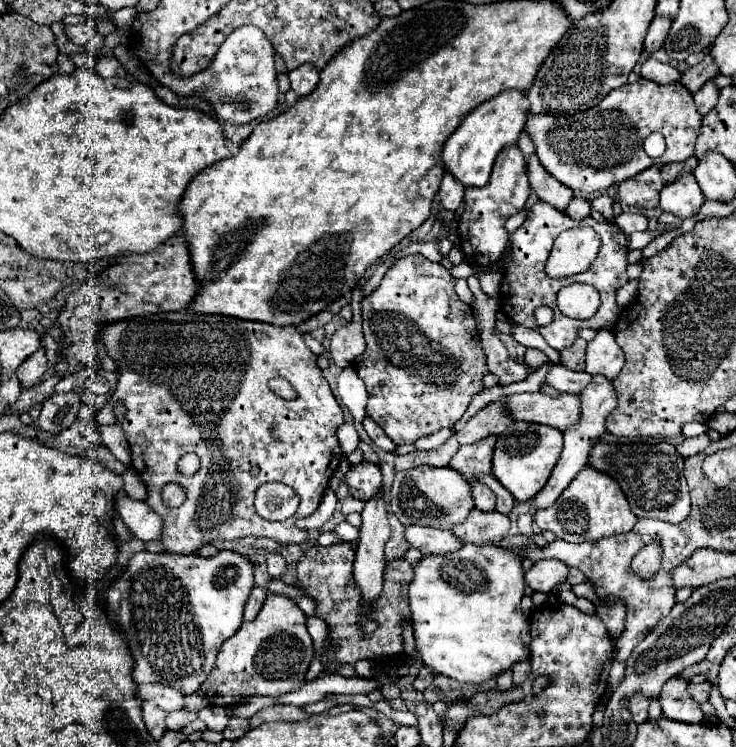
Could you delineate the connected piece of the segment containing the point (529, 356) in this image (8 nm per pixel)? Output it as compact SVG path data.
M528 349L524 361L526 361L526 365L530 365L530 367L540 367L540 365L544 365L544 363L550 363L550 359L548 359L542 351L538 351L538 349Z

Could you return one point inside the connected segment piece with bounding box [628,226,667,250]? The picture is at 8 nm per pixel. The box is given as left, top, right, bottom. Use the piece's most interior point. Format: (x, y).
(637, 240)

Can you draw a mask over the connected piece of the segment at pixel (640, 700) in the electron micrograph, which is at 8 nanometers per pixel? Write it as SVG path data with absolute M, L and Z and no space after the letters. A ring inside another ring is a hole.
M630 695L628 711L630 711L634 723L644 723L648 719L648 705L650 705L648 697L644 697L644 695Z

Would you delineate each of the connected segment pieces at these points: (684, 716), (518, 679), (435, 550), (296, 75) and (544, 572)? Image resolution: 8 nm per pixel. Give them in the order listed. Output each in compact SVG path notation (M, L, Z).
M676 675L662 687L662 695L658 697L664 717L682 721L682 723L702 723L706 715L702 713L700 705L688 693L688 681L682 675Z
M529 661L516 663L512 667L513 686L520 686L531 673L531 666Z
M412 525L406 527L406 541L420 549L424 555L444 555L458 551L464 543L448 529L430 529L430 527L420 527Z
M300 65L298 69L290 71L288 77L290 77L292 89L294 89L294 93L298 93L298 97L310 95L316 89L318 81L320 81L318 71L316 71L314 65Z
M540 559L534 563L530 571L526 571L526 583L534 591L550 593L554 591L560 583L566 581L570 567L558 559Z

